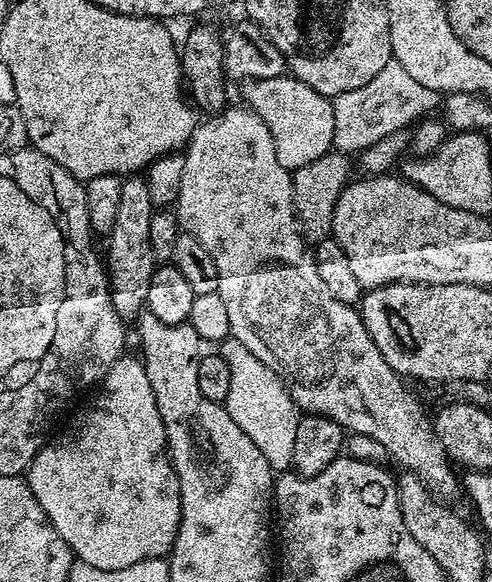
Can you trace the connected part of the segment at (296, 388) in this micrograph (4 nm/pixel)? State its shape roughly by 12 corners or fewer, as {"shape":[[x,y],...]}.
{"shape":[[253,109],[201,120],[174,206],[232,337],[437,497],[457,470],[322,284]]}

